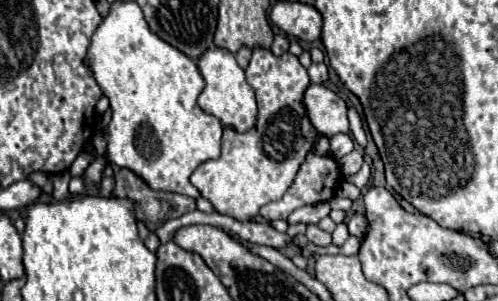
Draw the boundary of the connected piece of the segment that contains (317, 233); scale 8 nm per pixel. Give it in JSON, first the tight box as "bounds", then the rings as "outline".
{"bounds":[306,225,332,245],"outline":[[[308,225],[308,229],[306,229],[306,237],[308,237],[308,241],[314,243],[314,245],[330,245],[330,243],[332,243],[330,233],[322,231],[318,225]]]}

